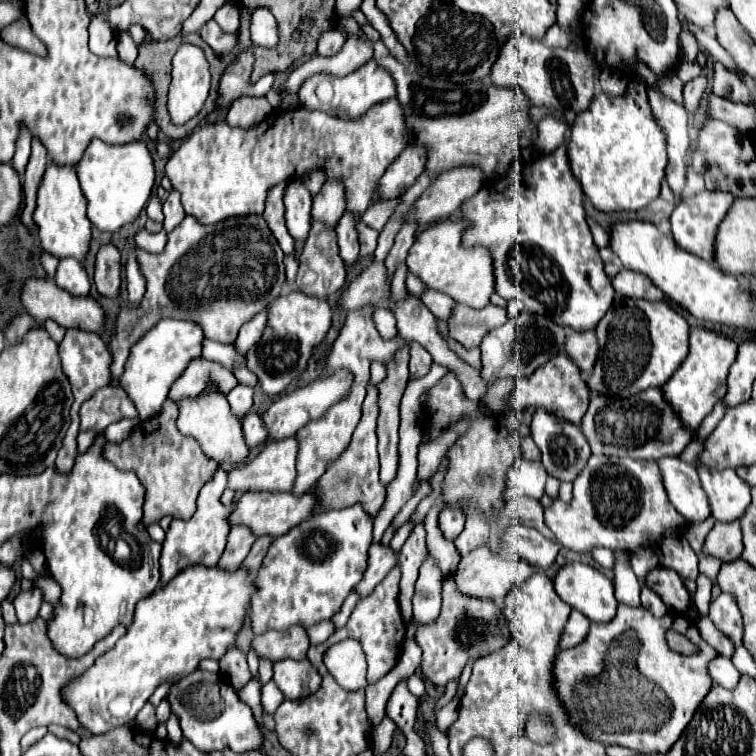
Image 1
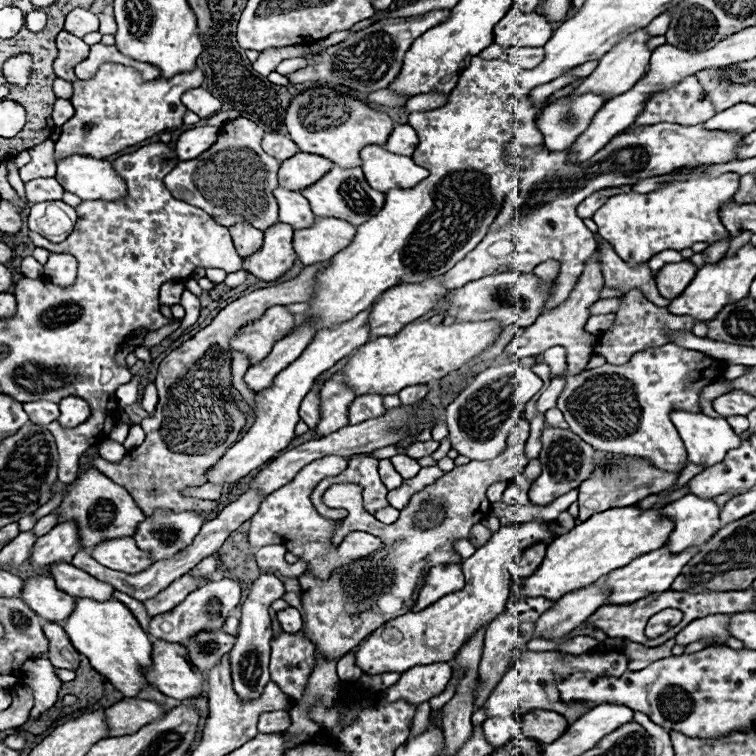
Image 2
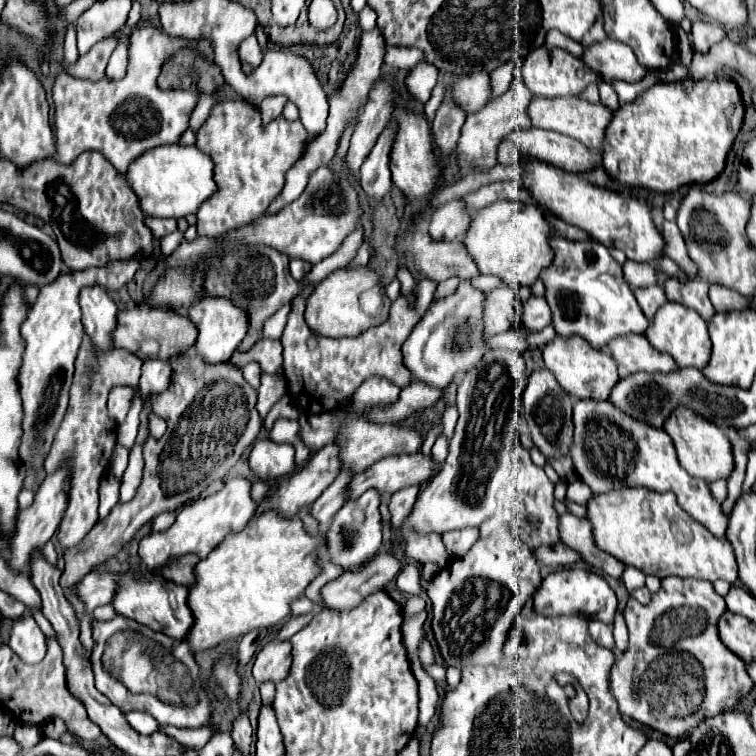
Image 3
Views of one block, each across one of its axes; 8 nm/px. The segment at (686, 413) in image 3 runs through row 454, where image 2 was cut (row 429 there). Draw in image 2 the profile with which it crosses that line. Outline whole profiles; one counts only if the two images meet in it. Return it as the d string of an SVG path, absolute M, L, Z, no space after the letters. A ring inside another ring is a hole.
M676 410L670 414L688 450L688 462L710 468L724 460L726 452L738 448L742 438L730 428L726 418L710 418L706 414L692 414Z

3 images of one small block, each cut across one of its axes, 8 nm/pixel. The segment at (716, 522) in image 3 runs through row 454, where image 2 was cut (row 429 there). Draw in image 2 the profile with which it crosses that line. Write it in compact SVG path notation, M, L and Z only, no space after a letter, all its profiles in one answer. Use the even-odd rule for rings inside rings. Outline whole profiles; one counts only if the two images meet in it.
M664 344L636 352L628 364L622 364L626 370L612 370L612 366L604 364L576 376L566 376L566 388L558 398L558 408L570 430L592 444L594 450L644 458L664 472L680 472L688 464L688 456L670 420L670 412L702 412L700 392L716 382L726 362L704 352Z

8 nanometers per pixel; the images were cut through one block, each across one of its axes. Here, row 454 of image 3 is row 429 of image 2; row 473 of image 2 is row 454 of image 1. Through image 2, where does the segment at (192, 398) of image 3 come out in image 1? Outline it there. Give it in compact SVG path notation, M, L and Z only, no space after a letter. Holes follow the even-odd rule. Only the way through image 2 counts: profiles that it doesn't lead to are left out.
M168 400L164 402L160 414L156 418L150 418L146 422L140 422L140 430L136 430L138 436L128 436L120 444L104 444L104 460L110 460L116 464L118 470L124 472L136 472L146 496L144 496L144 526L156 524L162 516L170 514L174 518L188 520L196 512L196 498L198 490L212 478L212 474L218 470L218 462L212 462L208 458L194 438L182 436L176 430L176 414L178 406L176 402Z

